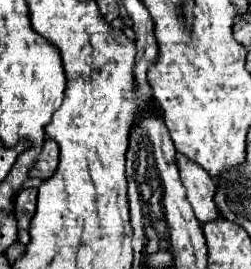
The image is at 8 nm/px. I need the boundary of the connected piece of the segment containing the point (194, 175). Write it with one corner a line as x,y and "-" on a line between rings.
177,153
177,163
181,171
181,181
187,189
189,203
195,211
195,217
201,223
219,219
219,209
215,207
215,181
193,161

